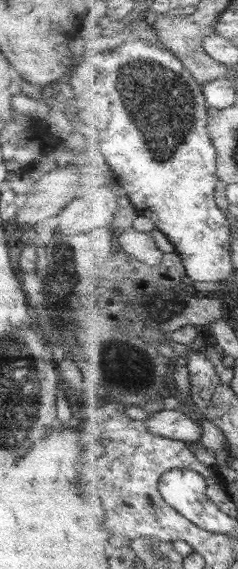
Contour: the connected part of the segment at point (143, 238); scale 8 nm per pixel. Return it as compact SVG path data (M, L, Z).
M135 228L120 231L118 242L125 252L129 252L135 259L149 266L161 265L163 262L163 250L155 244L153 236L147 232L137 232Z

